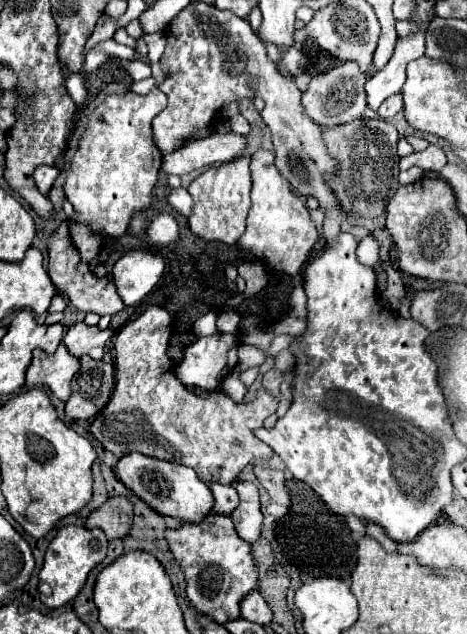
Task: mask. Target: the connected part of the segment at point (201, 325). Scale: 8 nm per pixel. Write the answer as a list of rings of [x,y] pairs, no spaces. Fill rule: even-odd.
[[[207,311],[207,313],[199,315],[199,317],[195,319],[195,323],[193,323],[193,331],[195,331],[195,335],[199,335],[199,337],[215,333],[215,331],[217,331],[217,329],[215,329],[215,313],[213,313],[213,311]]]

